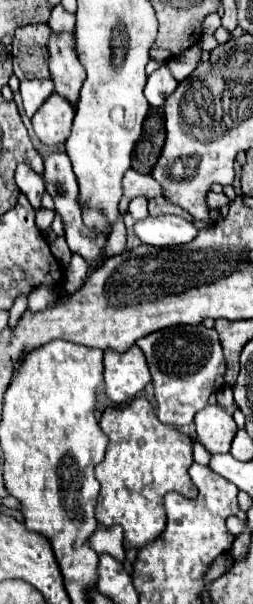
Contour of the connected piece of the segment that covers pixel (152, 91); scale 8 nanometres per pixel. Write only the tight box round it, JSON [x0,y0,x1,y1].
[145,66,177,108]

